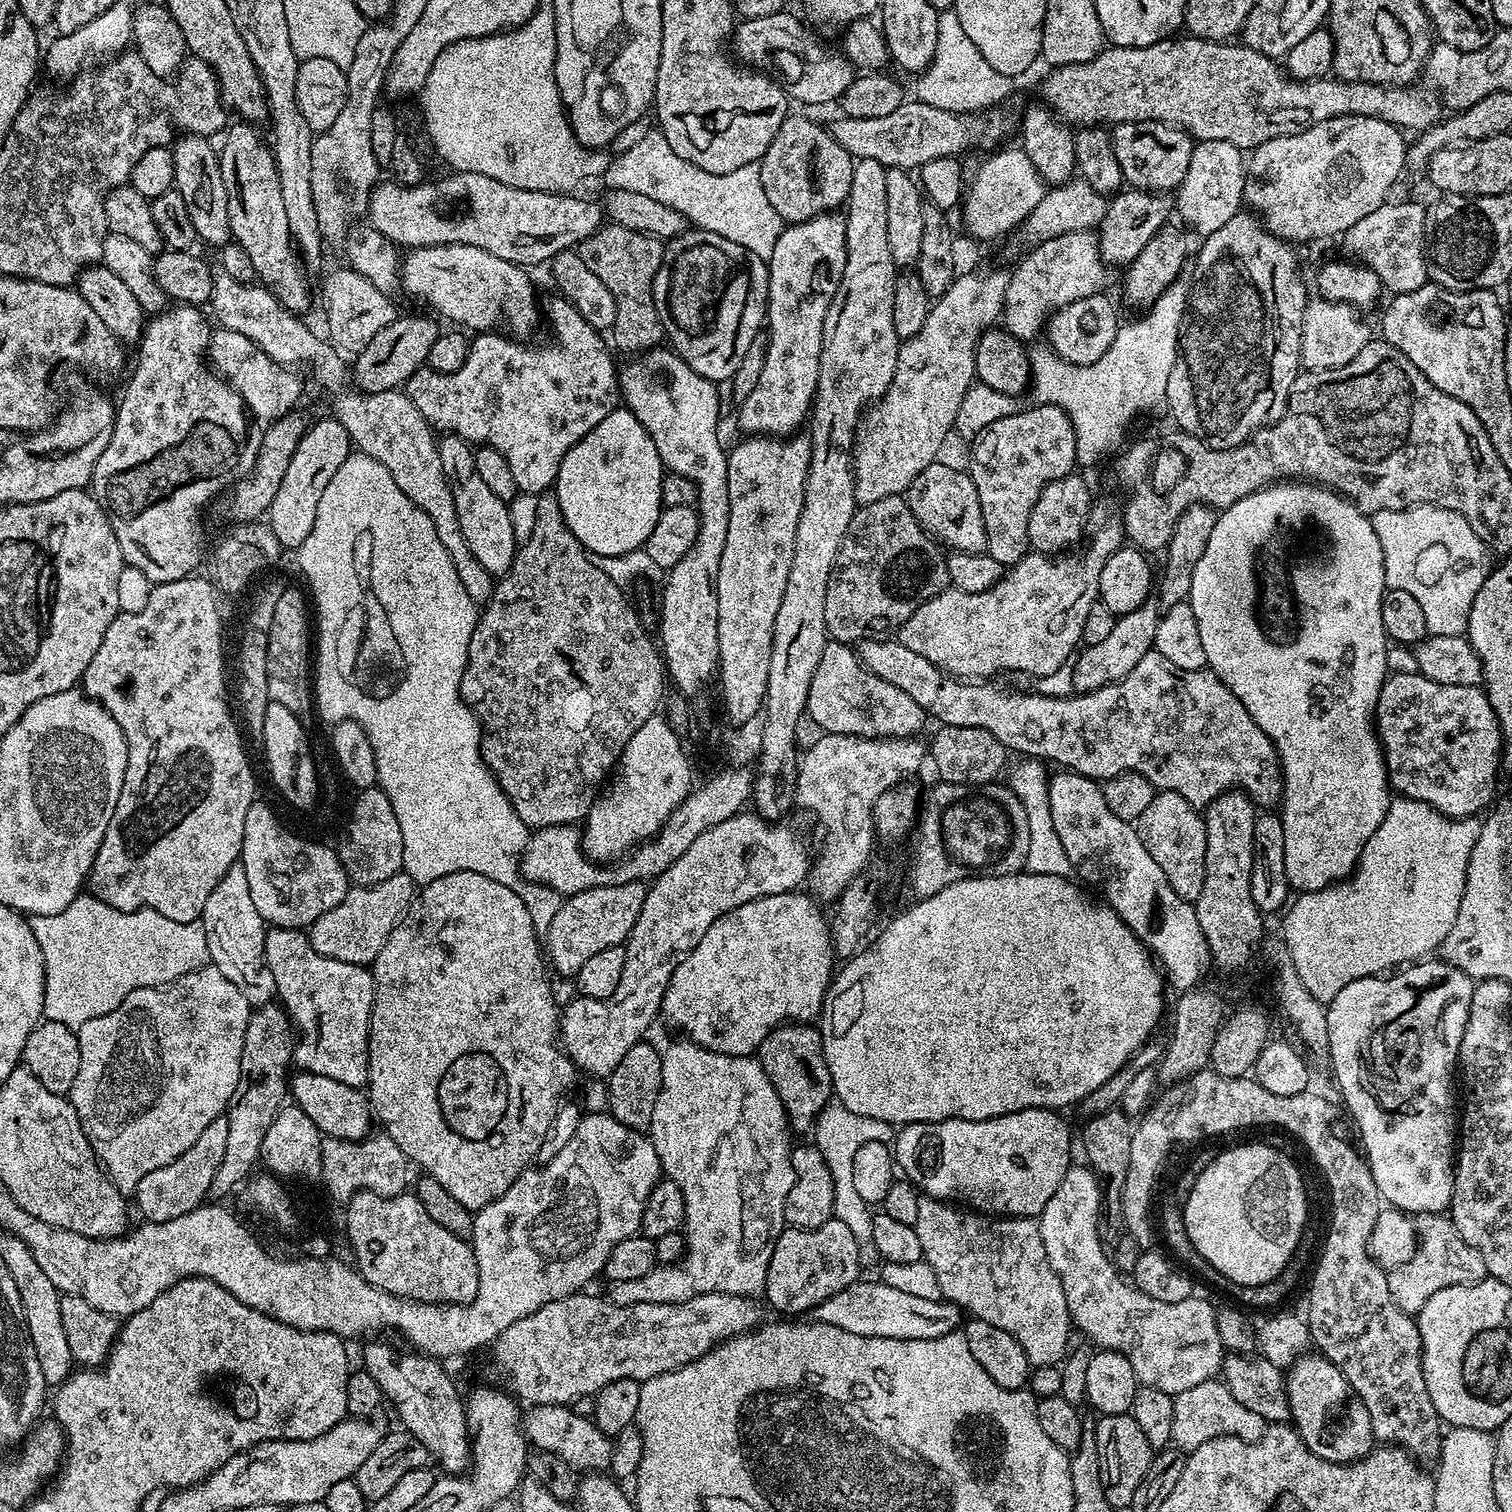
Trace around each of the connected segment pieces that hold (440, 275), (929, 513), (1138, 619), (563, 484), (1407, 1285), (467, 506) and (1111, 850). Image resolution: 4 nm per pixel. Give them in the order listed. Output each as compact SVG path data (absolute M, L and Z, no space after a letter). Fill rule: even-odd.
M462 243L452 244L435 244L435 245L424 245L420 248L412 248L403 257L401 261L401 287L412 296L420 298L428 302L436 311L440 312L444 317L458 323L455 325L464 327L465 329L472 329L473 332L491 331L495 326L499 318L508 320L508 324L513 332L513 335L523 336L522 334L530 333L538 322L538 304L536 302L536 292L534 290L534 284L527 272L529 272L523 265L510 262L508 259L500 258L496 254L490 253L488 250L484 250L478 246L466 246Z
M943 462L926 466L908 487L906 499L916 521L945 549L984 552L986 524L982 522L982 502L978 502L978 490L974 490L974 482L963 467L951 468Z
M1149 602L1138 606L1138 610L1130 610L1125 616L1117 616L1113 632L1098 646L1087 646L1075 657L1072 664L1072 687L1077 693L1092 692L1107 684L1114 684L1122 679L1138 661L1142 654L1153 651L1154 634L1158 630L1161 613L1155 603Z
M621 406L606 414L590 434L586 434L562 458L562 466L556 475L554 494L566 518L566 524L578 538L578 542L593 557L625 556L628 552L643 549L650 538L650 530L658 522L662 511L662 482L666 469L658 454L654 438L646 426L638 420L632 411Z
M1420 1214L1415 1217L1414 1223L1419 1243L1412 1260L1388 1272L1390 1294L1396 1305L1409 1314L1419 1314L1433 1294L1438 1294L1438 1290L1446 1290L1446 1286L1473 1284L1488 1276L1482 1254L1478 1254L1474 1246L1460 1237L1447 1215Z
M444 434L439 437L442 468L448 478L448 485L454 494L454 508L458 510L458 524L462 526L462 536L466 544L486 566L493 578L499 578L510 570L516 557L518 538L514 534L514 526L510 522L508 504L486 486L486 481L478 474L476 454L473 445L460 436Z
M1067 770L1057 773L1048 781L1050 818L1073 873L1108 892L1107 903L1152 953L1171 987L1195 989L1203 981L1204 971L1213 967L1206 934L1198 926L1195 903L1183 900L1166 882L1162 866L1150 858L1139 831L1106 806L1104 789L1097 781Z

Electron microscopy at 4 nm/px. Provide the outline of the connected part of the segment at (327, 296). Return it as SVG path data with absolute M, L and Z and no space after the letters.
M343 267L330 273L324 284L324 312L328 315L327 335L337 345L345 344L351 350L359 350L370 343L374 334L382 330L382 326L390 326L390 322L398 315L398 309L392 305L393 297L389 293L378 290L374 282L358 274L352 267Z

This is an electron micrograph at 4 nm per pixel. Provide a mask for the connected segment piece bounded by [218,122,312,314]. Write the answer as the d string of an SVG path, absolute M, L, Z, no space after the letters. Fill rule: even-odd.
M251 123L234 124L223 137L224 149L221 147L218 152L222 182L226 182L230 206L232 239L242 246L242 250L246 250L246 254L250 254L259 283L279 298L281 306L294 313L304 314L312 304L312 288L308 285L310 276L292 239L286 206L282 206L276 158L269 141L264 141L252 129L255 127Z

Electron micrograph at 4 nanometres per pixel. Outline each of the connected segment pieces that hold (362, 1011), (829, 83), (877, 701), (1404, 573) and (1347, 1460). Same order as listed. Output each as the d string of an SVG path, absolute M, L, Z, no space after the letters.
M269 927L264 937L264 963L274 974L276 995L282 1001L284 1011L298 1029L295 1063L300 1064L303 1071L326 1074L326 1078L334 1078L334 1082L346 1082L346 1086L363 1089L368 1082L368 1027L372 1021L372 1003L376 993L371 971L363 964L338 962L318 954L299 928Z
M791 11L775 12L766 14L762 18L744 18L735 25L730 37L730 45L736 53L735 59L741 65L747 66L755 71L763 72L778 84L789 101L800 104L828 104L839 101L840 95L850 86L854 79L854 67L847 57L839 51L831 52L824 48L824 44L799 20L796 16L791 16Z
M829 642L822 650L822 658L818 662L818 670L814 670L814 679L810 682L810 694L808 695L808 706L806 709L807 719L813 720L820 727L819 731L824 734L846 734L847 736L869 736L871 740L903 740L905 738L915 737L920 734L924 728L924 720L926 721L926 710L922 706L918 706L918 702L914 702L914 698L910 698L910 694L906 694L902 690L898 690L898 686L890 686L890 682L882 682L882 678L878 678L870 671L865 664L860 663L860 657L854 651L853 645L842 644L839 642Z
M1415 504L1402 510L1378 510L1371 513L1374 534L1382 542L1384 582L1388 588L1406 590L1422 605L1429 636L1463 636L1468 631L1468 615L1474 602L1474 594L1482 590L1488 573L1494 567L1490 549L1470 530L1470 522L1454 510L1439 508L1433 504Z
M1319 1354L1299 1356L1287 1369L1284 1385L1290 1402L1291 1423L1314 1456L1335 1464L1352 1464L1372 1451L1370 1414L1360 1399L1350 1394L1338 1366Z

